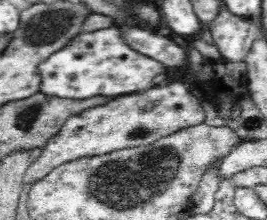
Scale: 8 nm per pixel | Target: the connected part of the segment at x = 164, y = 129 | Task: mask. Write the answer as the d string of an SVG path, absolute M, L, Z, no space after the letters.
M172 82L157 88L153 86L141 93L110 98L105 105L75 114L63 123L57 134L47 140L41 155L29 166L23 184L35 184L49 176L55 168L78 158L149 147L157 140L170 140L175 131L203 123L204 111L200 102L190 95L187 84Z

